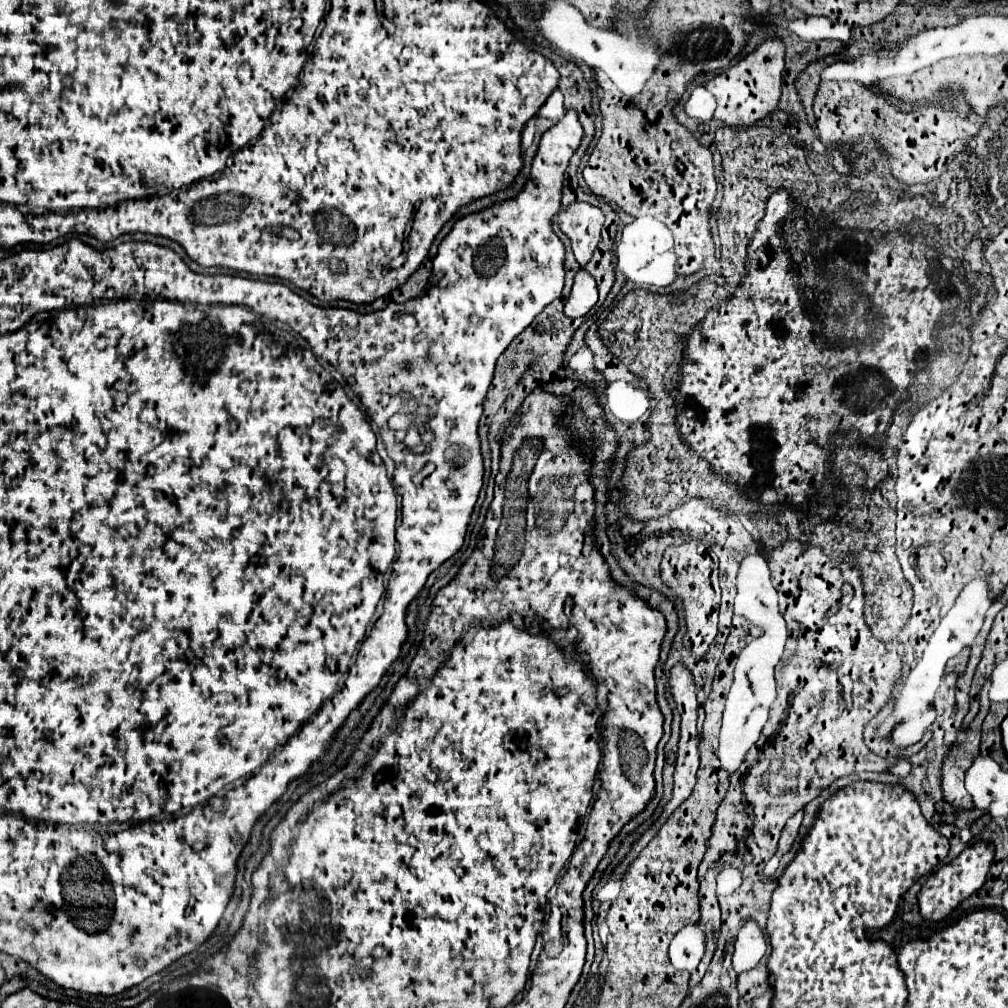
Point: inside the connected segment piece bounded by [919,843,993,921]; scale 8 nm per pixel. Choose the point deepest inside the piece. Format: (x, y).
(943, 891)

